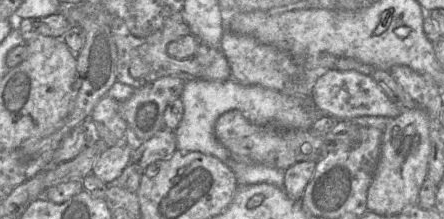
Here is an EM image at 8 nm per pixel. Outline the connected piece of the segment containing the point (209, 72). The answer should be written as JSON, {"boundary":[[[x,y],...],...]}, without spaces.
{"boundary":[[[200,42],[193,57],[201,67],[200,79],[206,81],[224,81],[231,78],[230,65],[219,47]]]}

